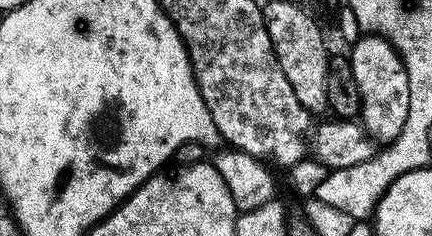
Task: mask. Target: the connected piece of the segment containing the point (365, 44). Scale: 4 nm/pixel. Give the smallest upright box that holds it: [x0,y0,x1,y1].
[348,34,411,142]

